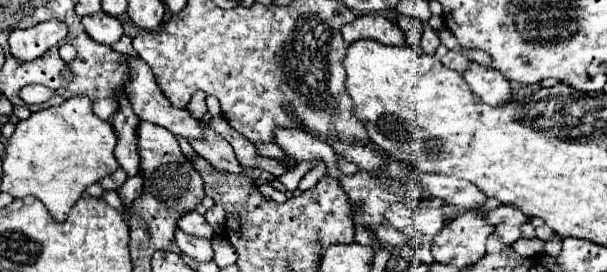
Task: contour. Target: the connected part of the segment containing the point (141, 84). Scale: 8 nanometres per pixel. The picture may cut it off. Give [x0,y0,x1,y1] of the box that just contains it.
[125,57,203,139]

